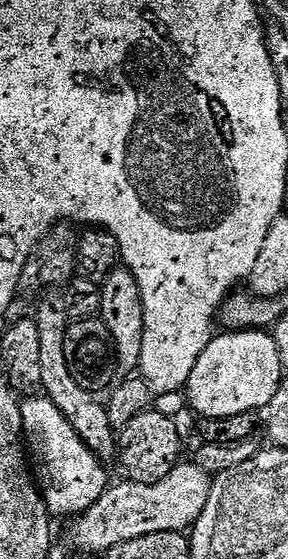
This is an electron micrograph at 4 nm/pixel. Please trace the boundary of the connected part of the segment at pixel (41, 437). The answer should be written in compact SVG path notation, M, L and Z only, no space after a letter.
M35 394L24 399L19 409L26 447L34 463L35 460L39 463L37 483L47 511L55 518L78 517L86 508L93 506L93 502L97 502L97 498L101 498L101 494L109 487L107 472L103 469L106 468L104 461L87 449L61 410L57 410L55 403L47 399L46 395Z

